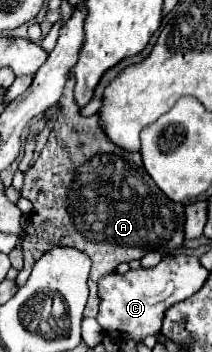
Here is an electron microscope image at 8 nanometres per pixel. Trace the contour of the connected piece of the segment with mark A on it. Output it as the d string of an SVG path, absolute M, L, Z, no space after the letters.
M74 79L66 83L66 91L58 101L62 107L54 129L42 149L38 161L26 171L22 197L34 203L32 227L24 239L24 269L16 283L22 287L34 263L54 245L86 251L92 259L90 299L84 317L98 315L98 279L112 273L118 263L142 259L148 251L172 253L184 245L186 213L182 203L170 201L150 179L142 165L140 153L122 151L102 133L98 115L84 119L78 115L74 101Z

